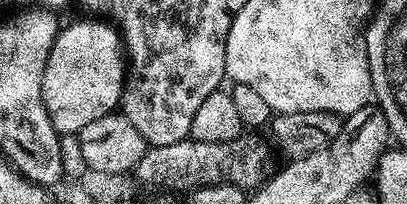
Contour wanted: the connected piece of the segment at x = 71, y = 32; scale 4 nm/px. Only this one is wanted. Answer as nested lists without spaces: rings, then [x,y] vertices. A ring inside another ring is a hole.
[[[77,20],[66,28],[64,25],[54,40],[54,45],[51,46],[43,74],[42,100],[46,104],[47,114],[54,130],[60,134],[79,133],[83,130],[83,126],[95,122],[95,118],[99,118],[102,114],[113,114],[118,111],[121,91],[125,89],[127,60],[123,55],[123,39],[120,31],[112,23],[101,20]]]

